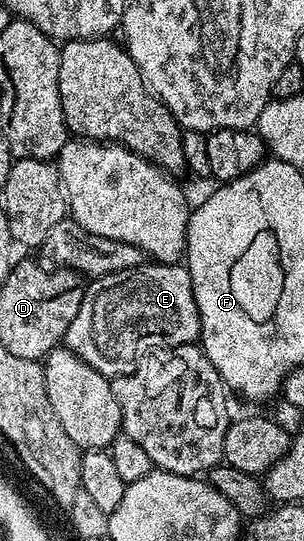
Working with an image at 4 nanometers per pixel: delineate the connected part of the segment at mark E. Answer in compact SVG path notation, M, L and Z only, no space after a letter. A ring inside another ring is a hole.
M160 262L150 266L154 267L143 265L127 271L114 271L110 275L102 275L99 279L90 279L85 284L80 309L76 309L72 325L68 325L64 343L87 367L96 369L101 375L131 375L133 371L138 370L145 360L142 359L145 355L153 356L171 347L183 347L186 343L194 343L202 334L202 322L190 284L189 270L182 265Z

